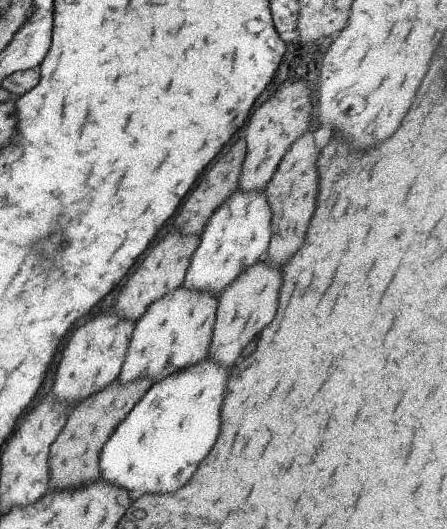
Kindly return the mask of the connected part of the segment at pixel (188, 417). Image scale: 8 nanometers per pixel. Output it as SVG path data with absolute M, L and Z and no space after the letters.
M205 358L200 364L151 384L101 448L98 457L101 480L129 492L129 498L139 498L141 494L169 494L181 488L197 464L207 456L219 432L219 406L227 380L227 372L219 366Z

